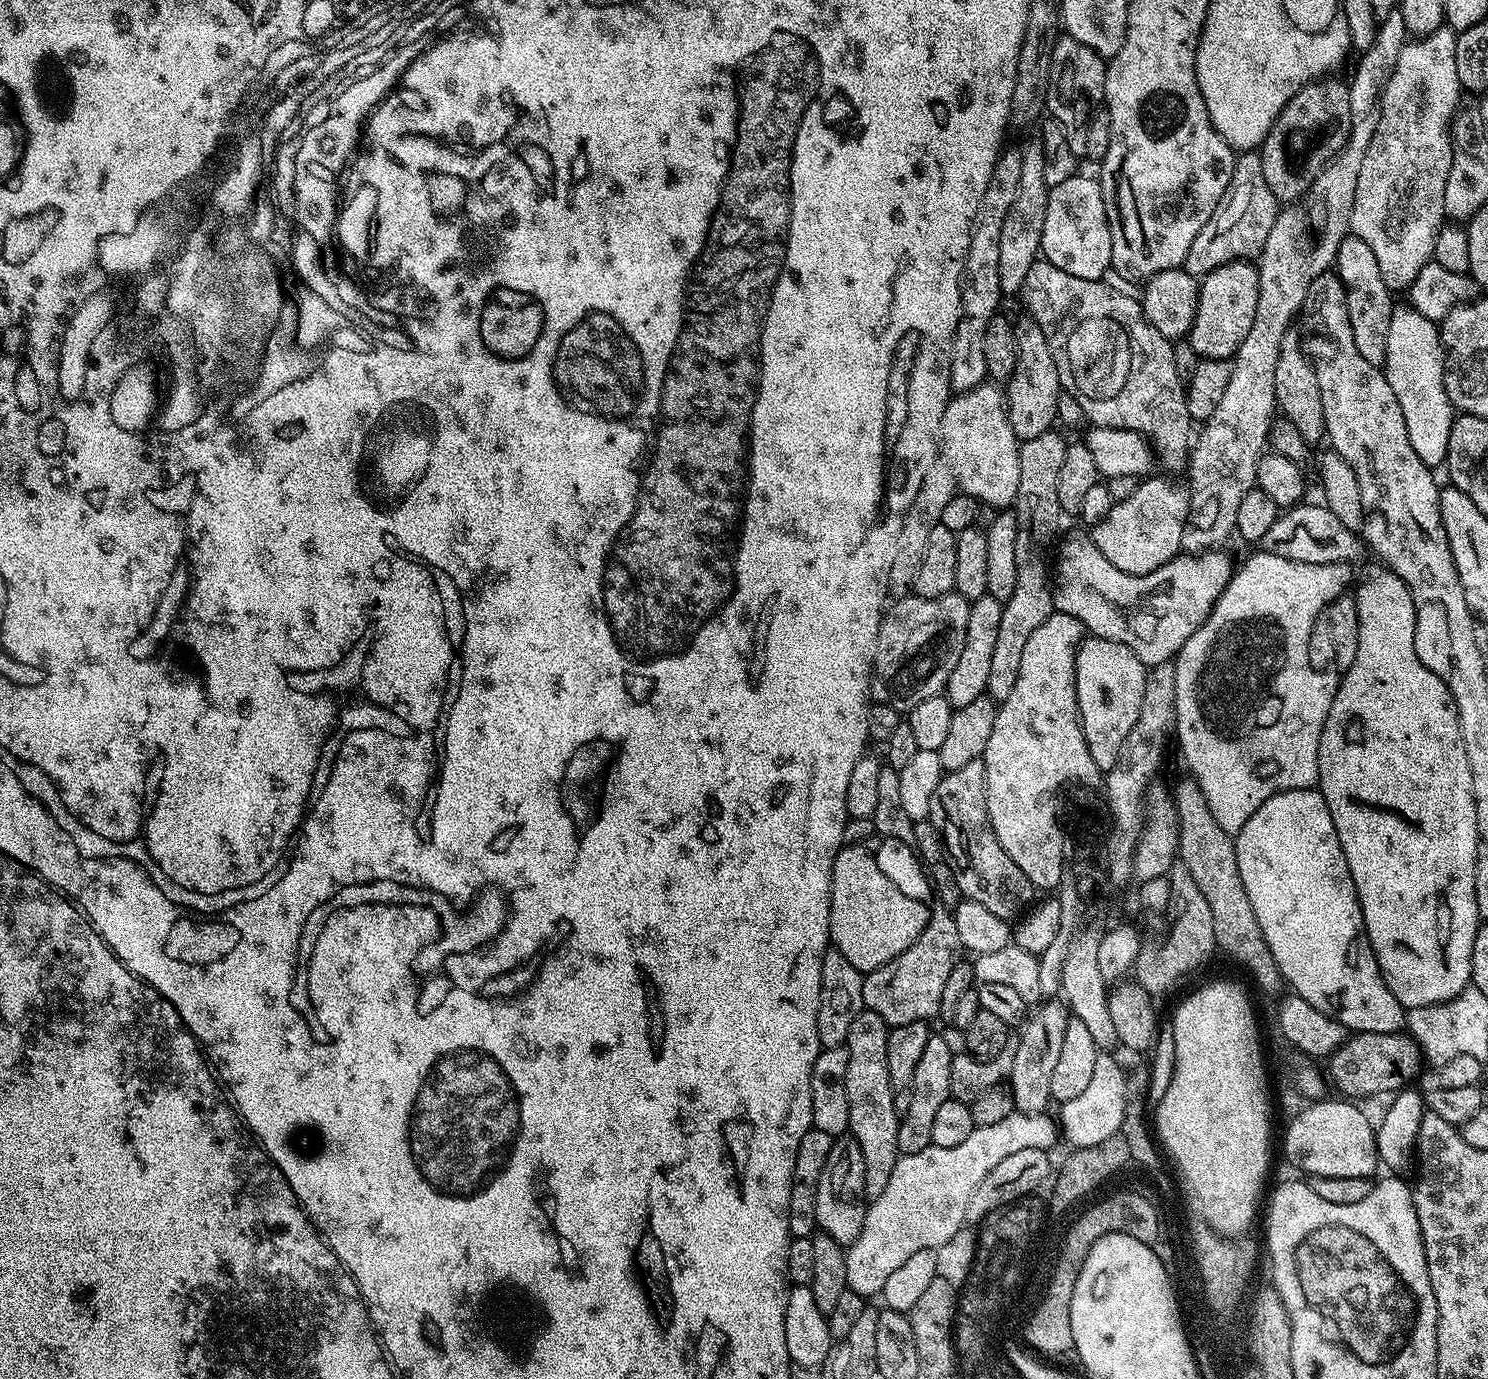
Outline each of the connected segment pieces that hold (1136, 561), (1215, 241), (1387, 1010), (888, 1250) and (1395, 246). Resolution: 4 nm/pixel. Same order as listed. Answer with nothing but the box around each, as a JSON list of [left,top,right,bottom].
[[1090,475,1190,576],[1183,150,1275,278],[1234,788,1406,1033],[844,1114,1058,1298],[1350,26,1462,294]]

